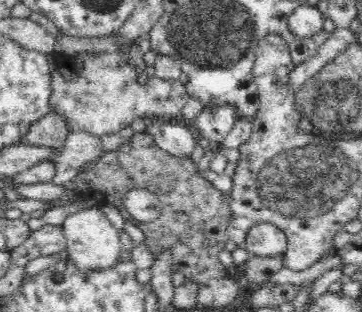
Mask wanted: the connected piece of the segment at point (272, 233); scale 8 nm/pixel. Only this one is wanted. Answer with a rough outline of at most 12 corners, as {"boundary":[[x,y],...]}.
{"boundary":[[257,222],[246,236],[249,255],[286,254],[286,234]]}

